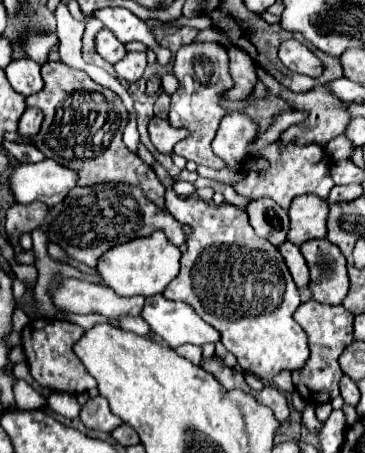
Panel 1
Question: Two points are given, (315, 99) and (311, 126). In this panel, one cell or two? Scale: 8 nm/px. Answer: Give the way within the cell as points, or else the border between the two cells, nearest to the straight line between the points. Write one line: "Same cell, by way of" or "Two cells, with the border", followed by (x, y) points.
Same cell, by way of (313, 113)

